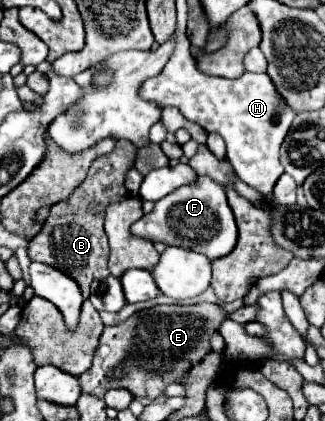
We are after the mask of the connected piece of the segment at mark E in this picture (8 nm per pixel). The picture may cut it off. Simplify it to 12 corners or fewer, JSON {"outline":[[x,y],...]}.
{"outline":[[219,304],[105,326],[81,392],[157,398],[211,352]]}

